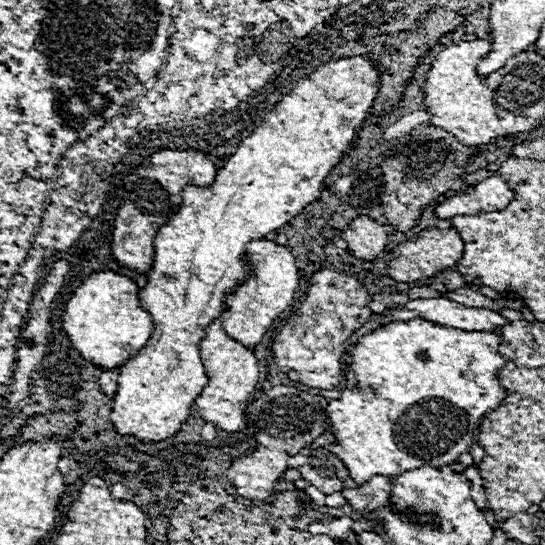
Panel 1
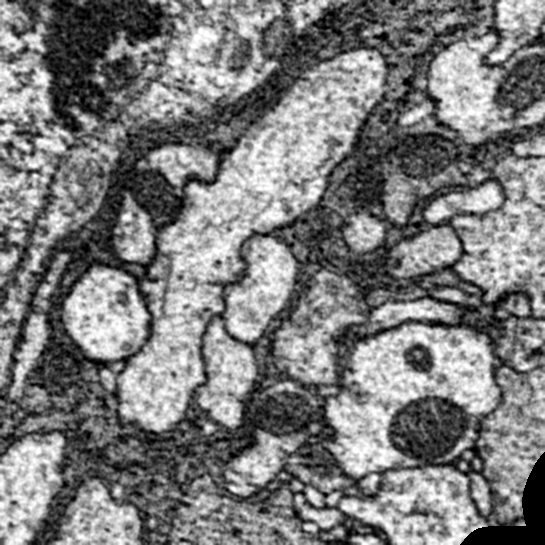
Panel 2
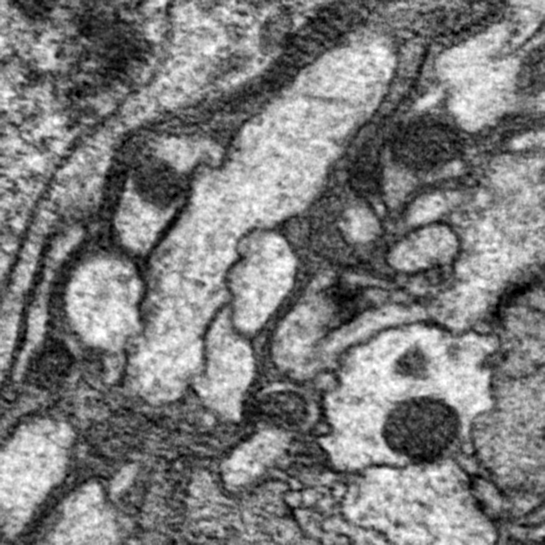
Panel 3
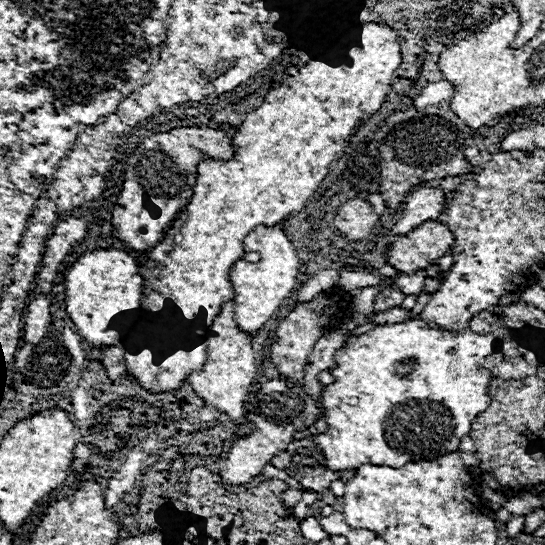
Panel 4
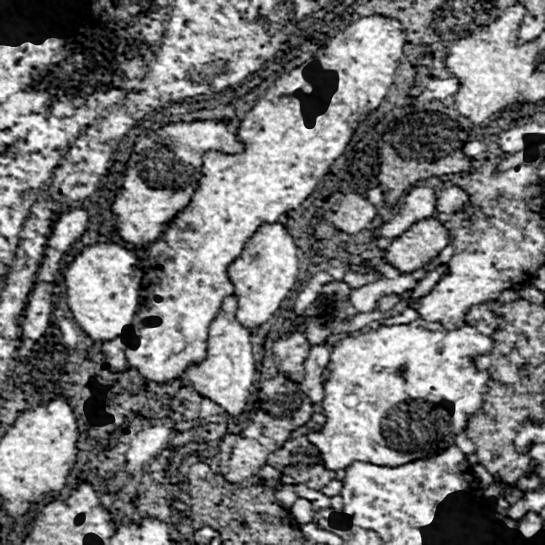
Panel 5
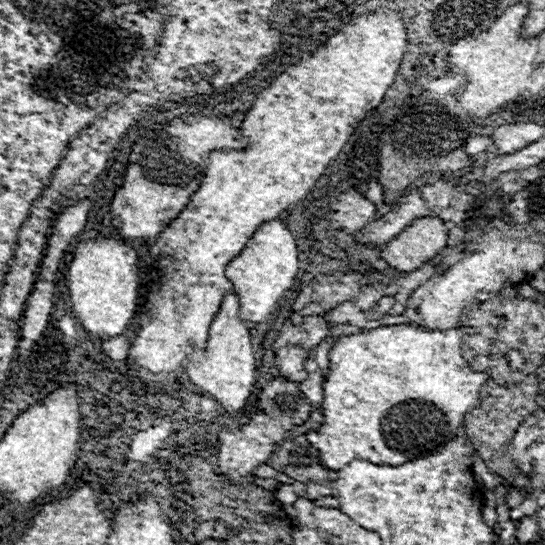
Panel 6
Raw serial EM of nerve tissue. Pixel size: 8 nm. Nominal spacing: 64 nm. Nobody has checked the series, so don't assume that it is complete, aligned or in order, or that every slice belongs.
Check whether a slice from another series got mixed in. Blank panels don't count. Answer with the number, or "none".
none

